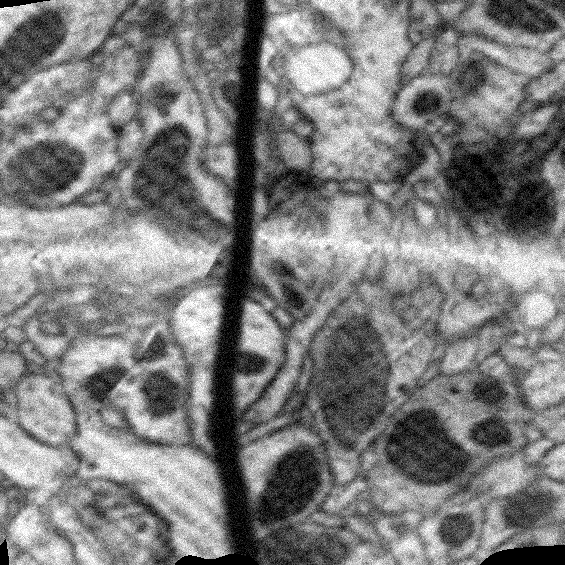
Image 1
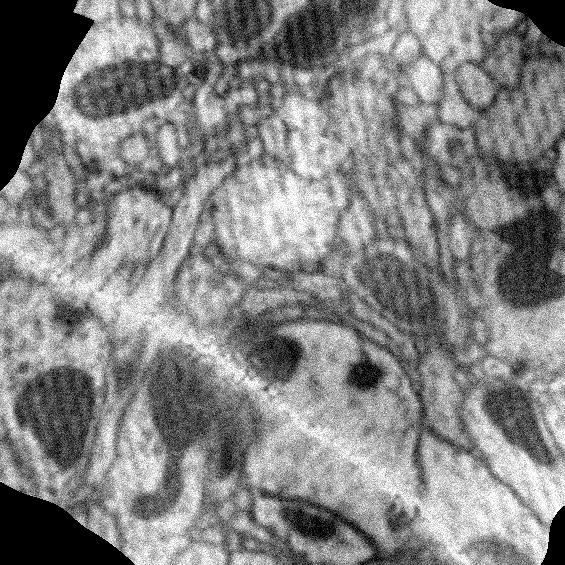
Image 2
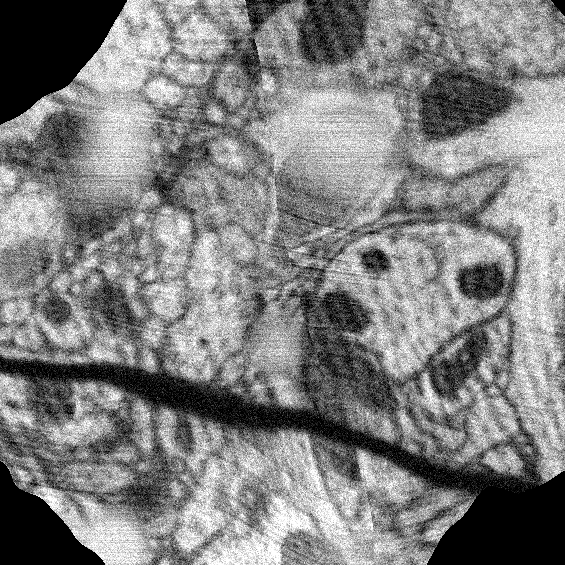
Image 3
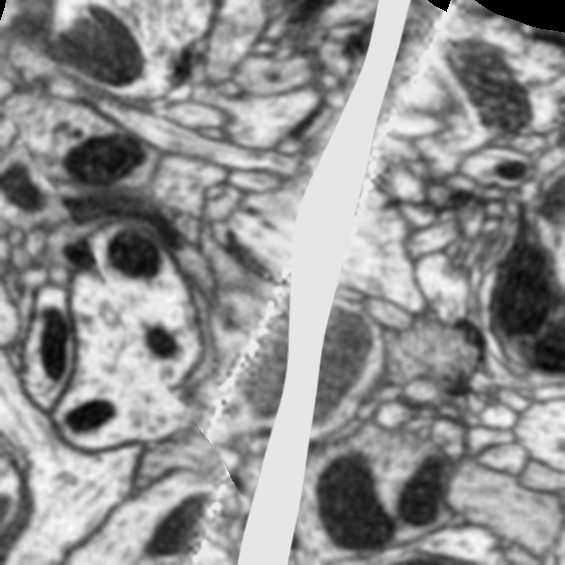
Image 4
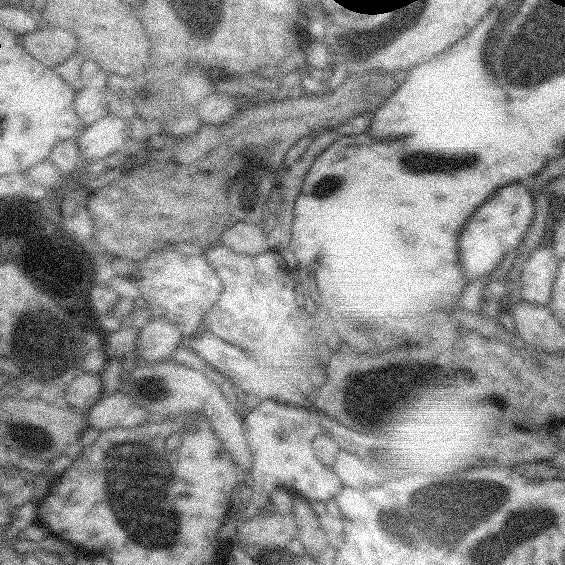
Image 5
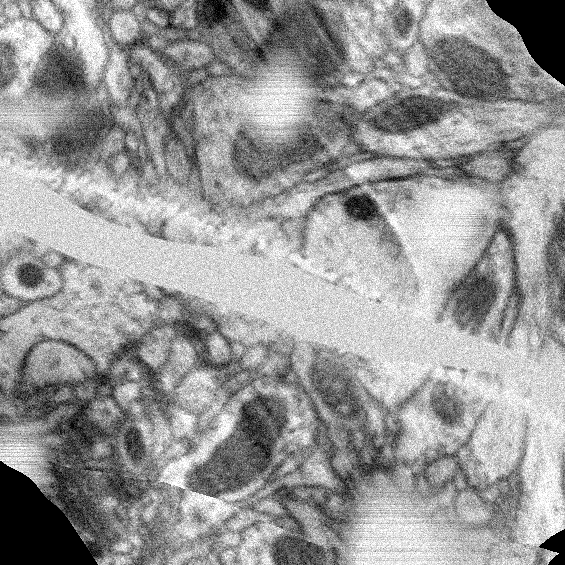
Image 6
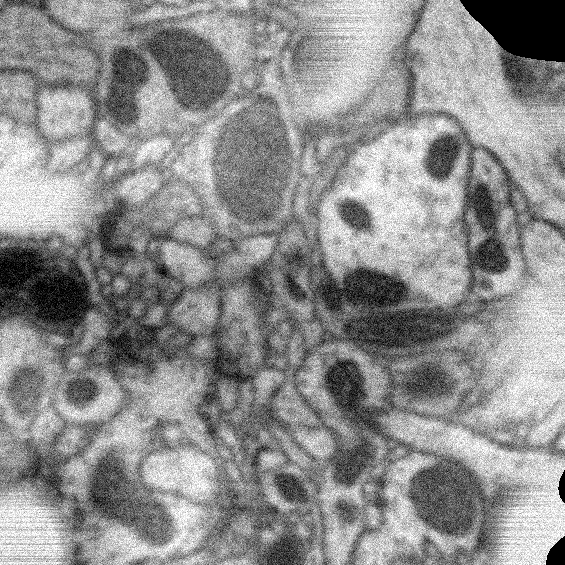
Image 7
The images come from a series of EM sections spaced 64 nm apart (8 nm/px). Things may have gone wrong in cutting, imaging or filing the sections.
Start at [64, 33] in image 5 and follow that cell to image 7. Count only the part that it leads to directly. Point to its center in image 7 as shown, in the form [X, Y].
[17, 92]

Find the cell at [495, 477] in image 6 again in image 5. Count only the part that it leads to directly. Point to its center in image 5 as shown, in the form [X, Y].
[537, 277]

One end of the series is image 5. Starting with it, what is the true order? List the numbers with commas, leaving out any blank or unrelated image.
5, 2, 4, 3, 7, 1, 6

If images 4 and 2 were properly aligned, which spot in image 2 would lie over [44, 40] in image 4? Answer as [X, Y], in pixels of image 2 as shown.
[57, 469]

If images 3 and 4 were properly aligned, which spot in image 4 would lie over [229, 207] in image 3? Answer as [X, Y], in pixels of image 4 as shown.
[418, 341]

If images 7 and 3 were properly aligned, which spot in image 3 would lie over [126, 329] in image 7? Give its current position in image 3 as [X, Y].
[120, 276]

